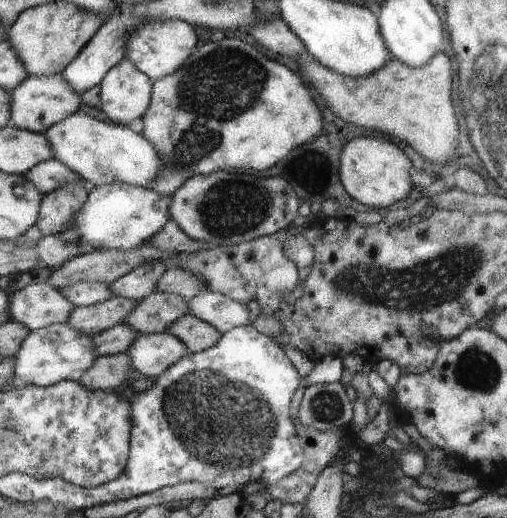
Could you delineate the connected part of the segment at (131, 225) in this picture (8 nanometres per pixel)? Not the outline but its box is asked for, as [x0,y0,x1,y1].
[65,183,173,250]

